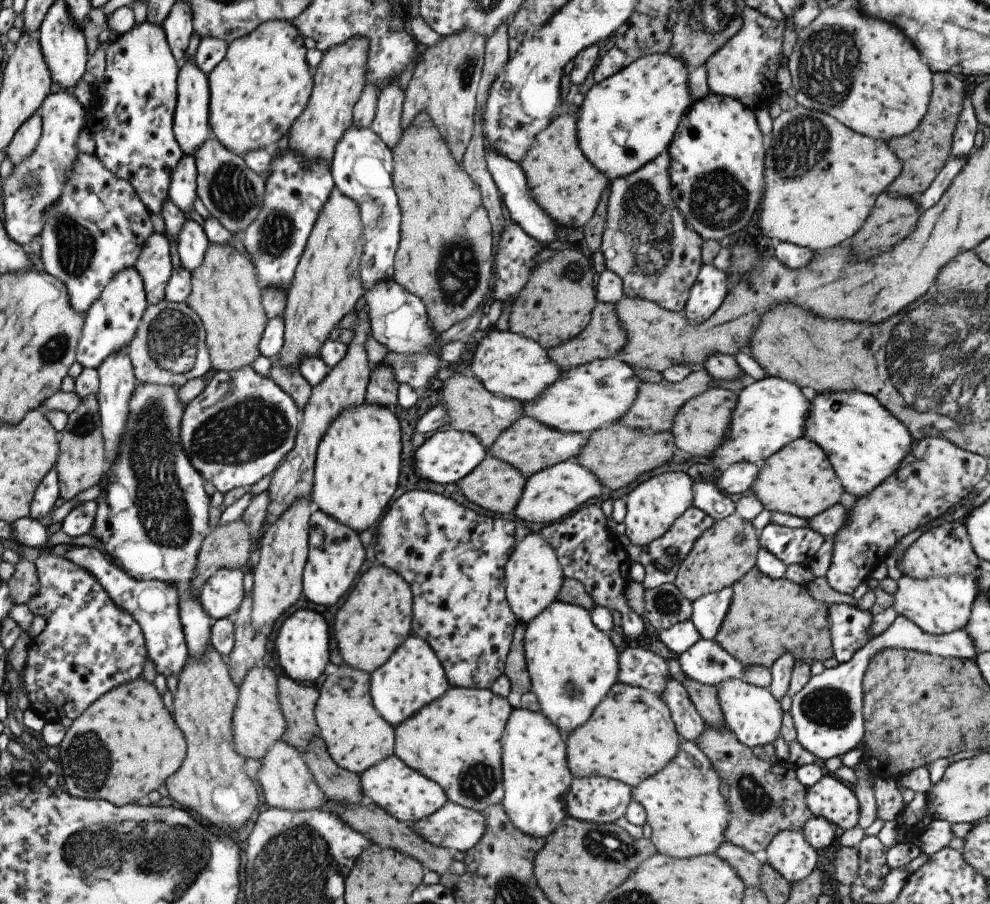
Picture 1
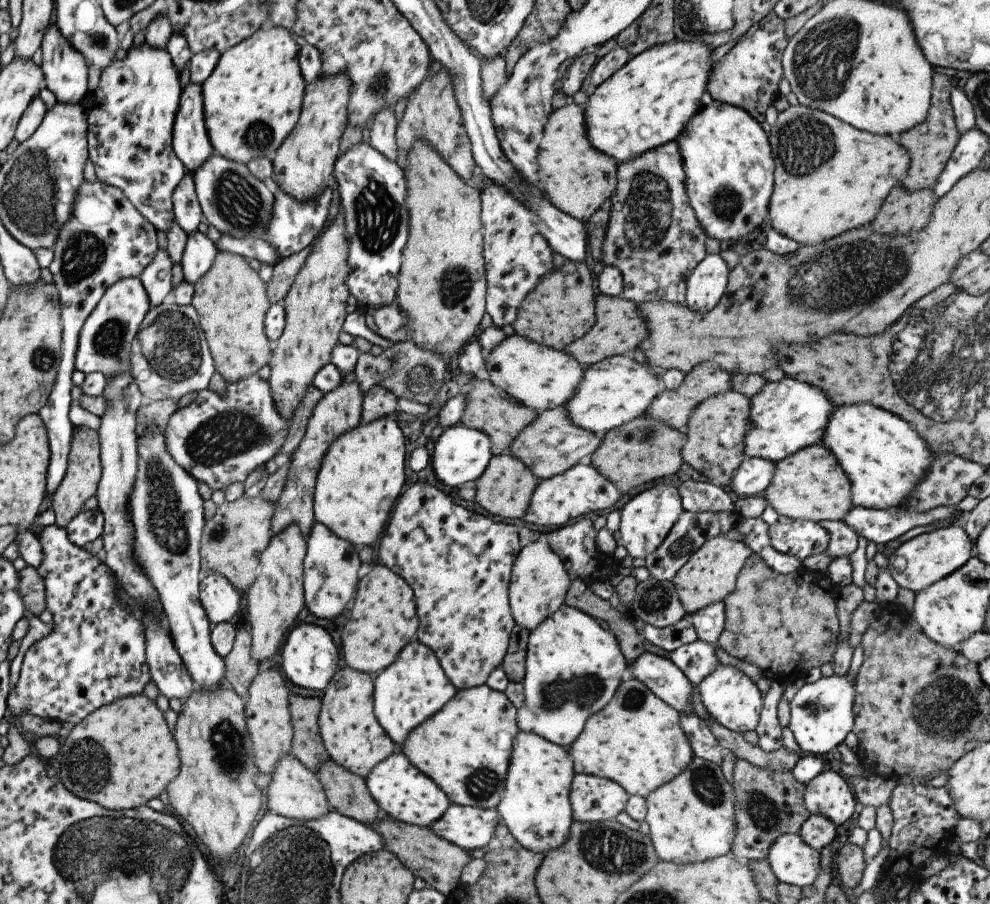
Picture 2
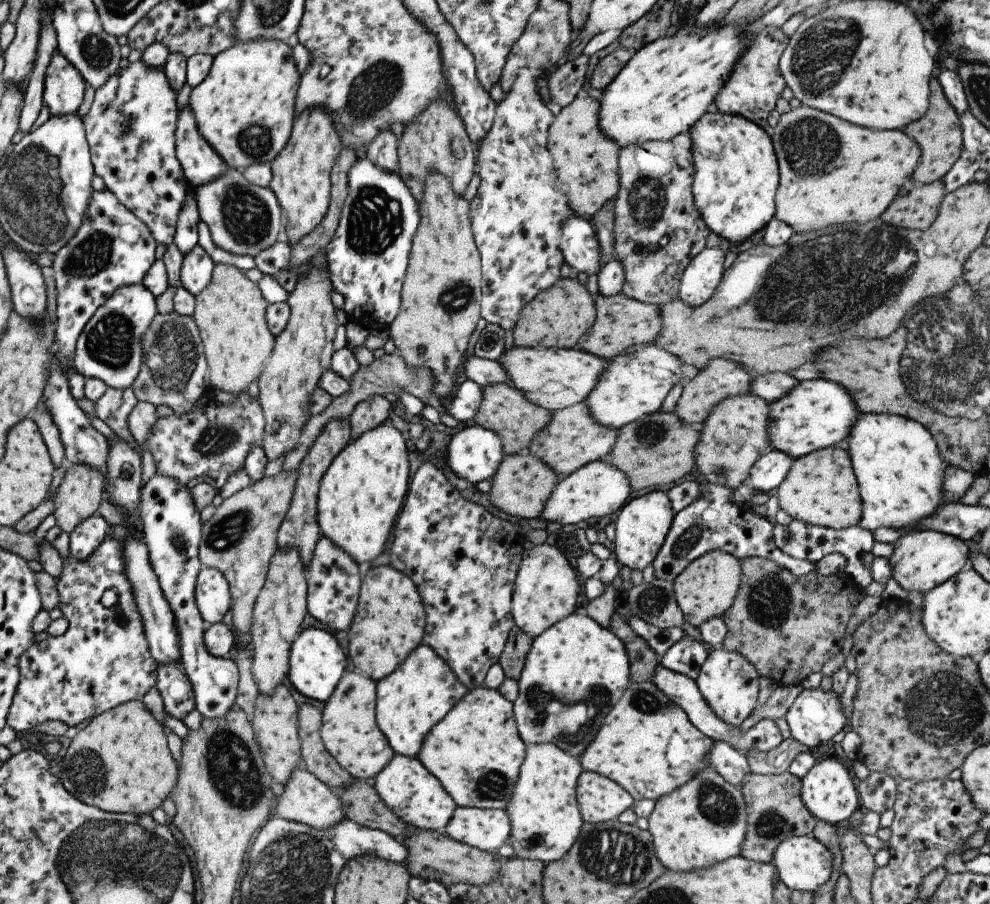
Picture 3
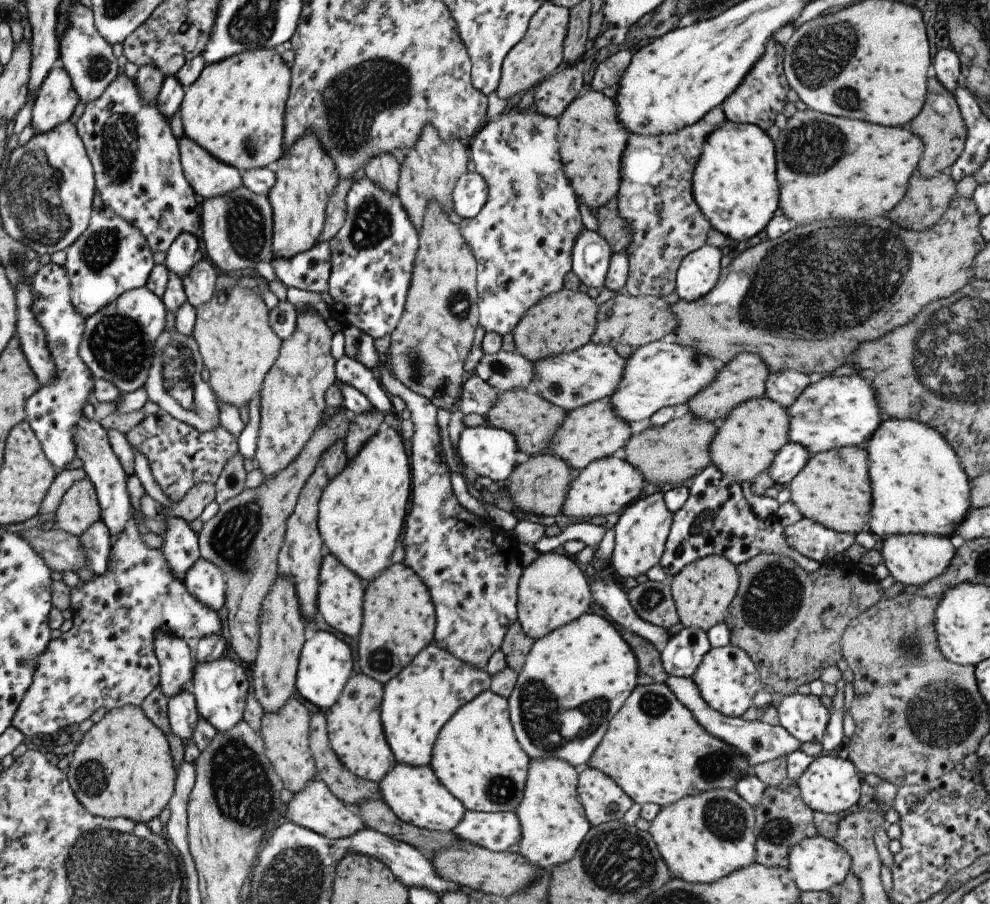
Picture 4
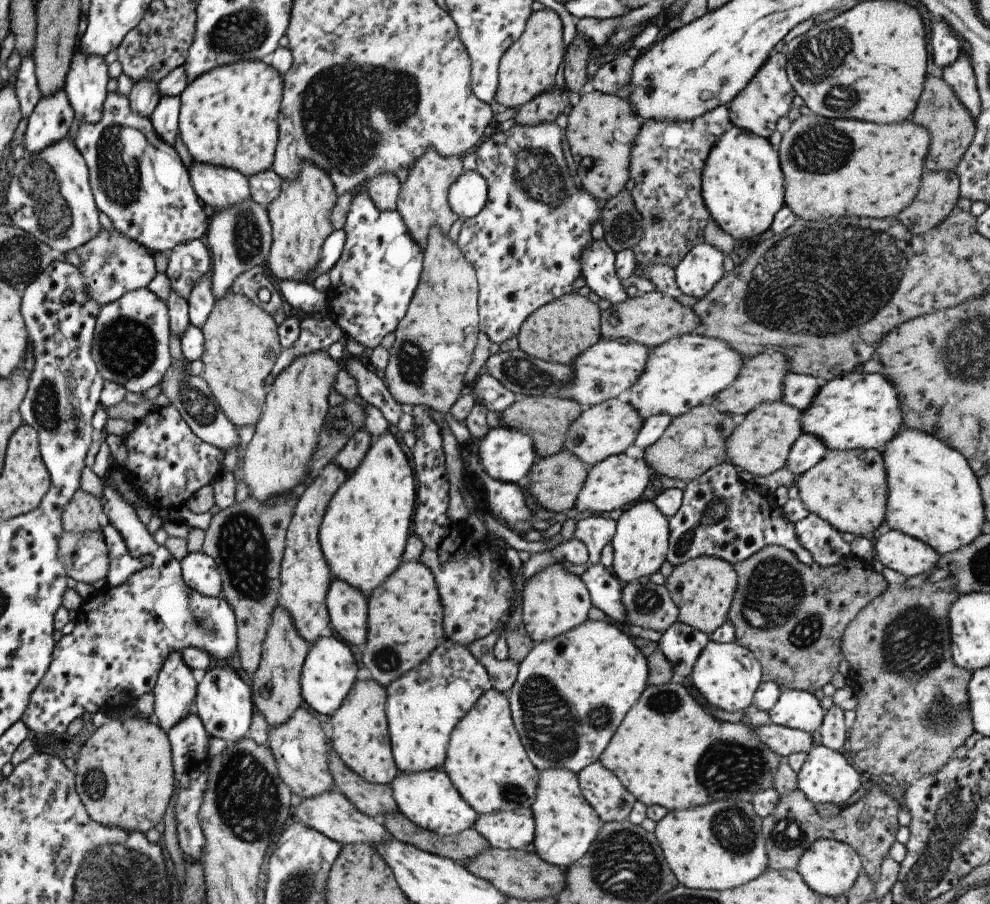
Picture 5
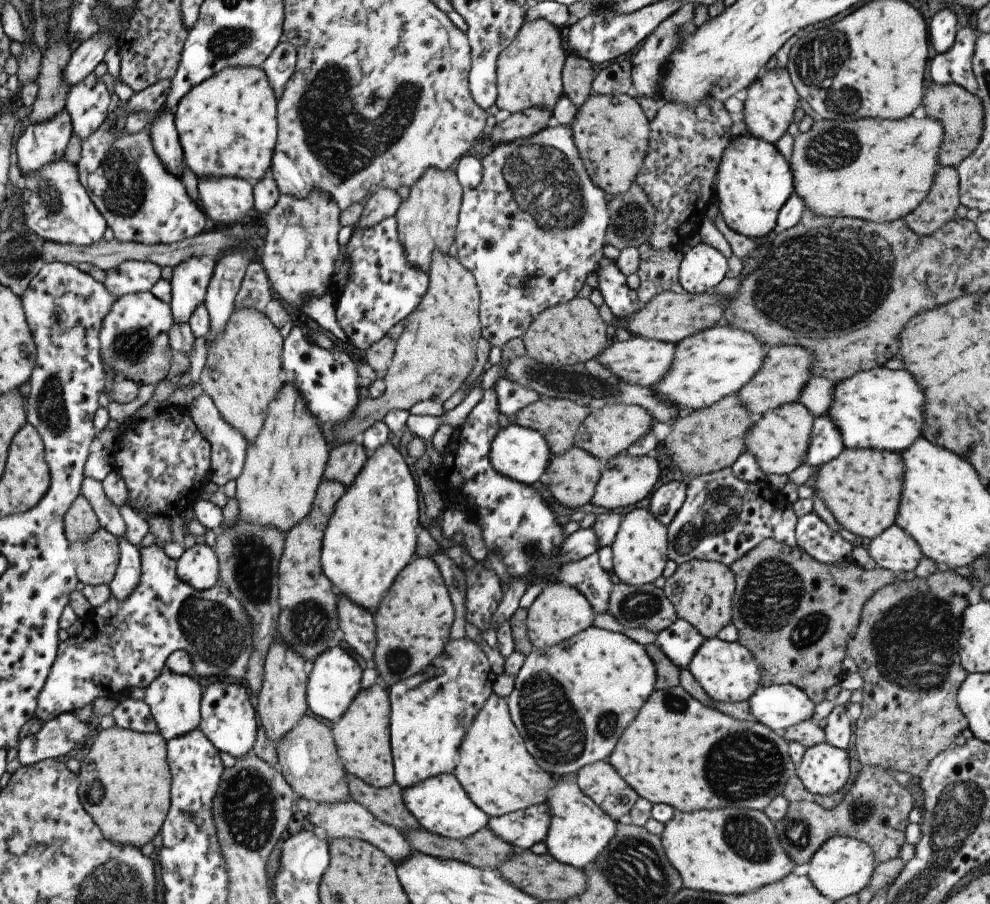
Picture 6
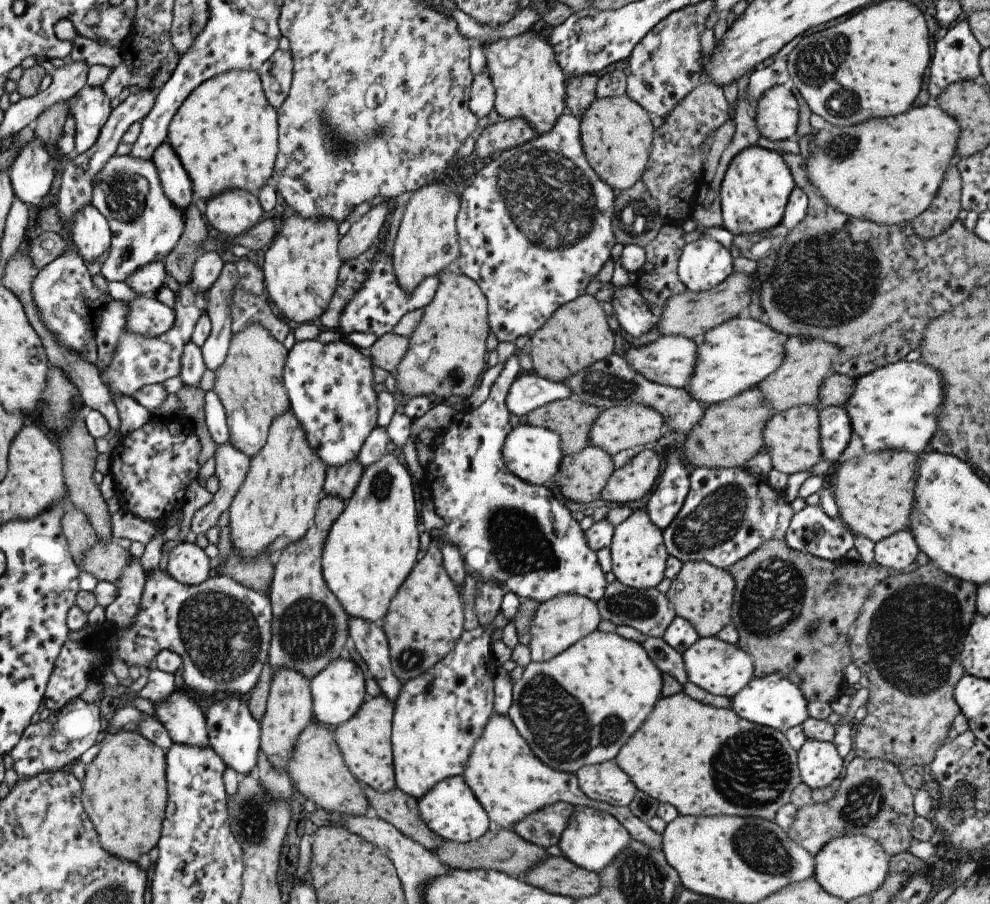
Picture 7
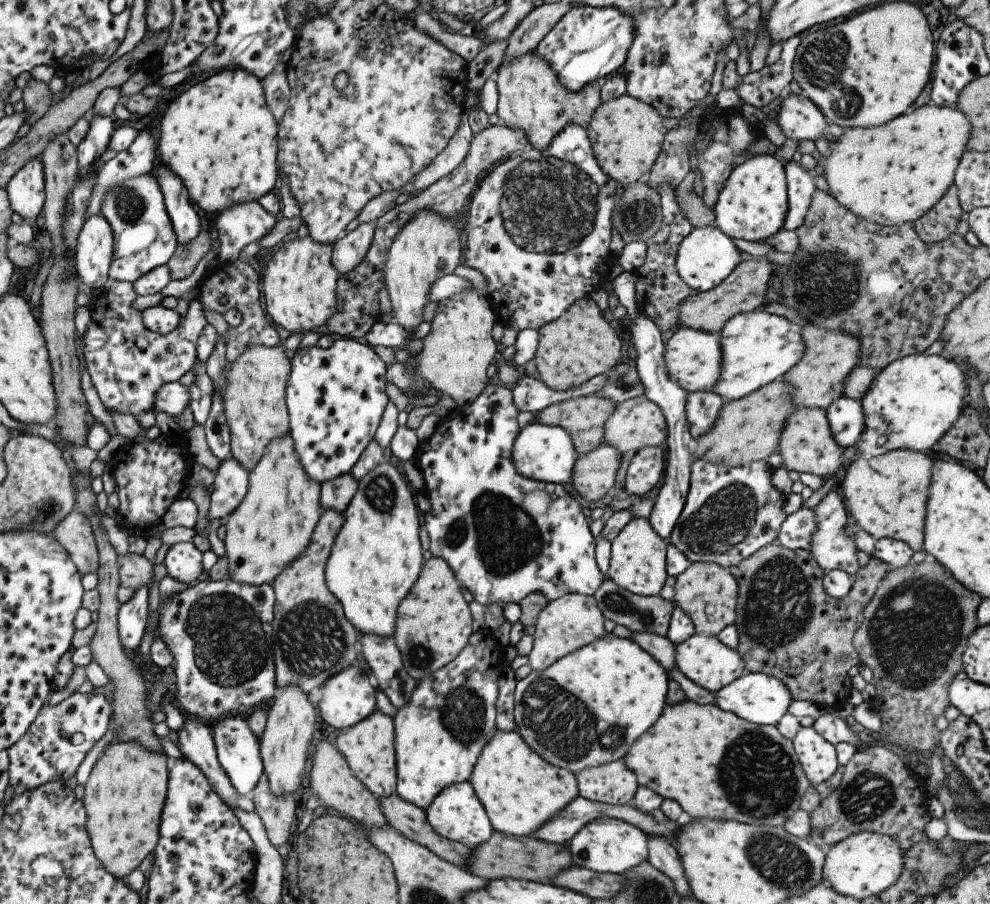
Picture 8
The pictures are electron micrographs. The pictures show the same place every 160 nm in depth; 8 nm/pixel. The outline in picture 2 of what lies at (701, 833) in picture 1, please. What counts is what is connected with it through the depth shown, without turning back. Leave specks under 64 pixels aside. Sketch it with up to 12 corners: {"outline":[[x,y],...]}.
{"outline":[[693,757],[649,792],[644,821],[658,861],[724,856],[734,793]]}

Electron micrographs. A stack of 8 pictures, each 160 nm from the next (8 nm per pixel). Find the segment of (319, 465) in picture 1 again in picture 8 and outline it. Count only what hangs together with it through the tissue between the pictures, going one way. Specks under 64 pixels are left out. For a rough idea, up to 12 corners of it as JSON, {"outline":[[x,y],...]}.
{"outline":[[384,459],[324,566],[359,634],[391,637],[423,564],[415,494]]}

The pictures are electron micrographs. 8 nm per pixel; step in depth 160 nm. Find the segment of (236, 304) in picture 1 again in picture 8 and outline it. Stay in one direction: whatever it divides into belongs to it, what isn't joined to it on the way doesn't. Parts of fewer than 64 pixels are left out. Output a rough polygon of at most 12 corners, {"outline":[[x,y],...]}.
{"outline":[[281,346],[225,372],[230,456],[247,472],[288,432]]}

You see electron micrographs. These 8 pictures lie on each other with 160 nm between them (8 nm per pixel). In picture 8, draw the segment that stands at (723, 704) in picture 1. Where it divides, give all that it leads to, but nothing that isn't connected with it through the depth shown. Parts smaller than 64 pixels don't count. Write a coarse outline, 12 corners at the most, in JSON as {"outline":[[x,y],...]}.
{"outline":[[694,633],[674,645],[675,664],[715,692],[745,674],[736,649]]}

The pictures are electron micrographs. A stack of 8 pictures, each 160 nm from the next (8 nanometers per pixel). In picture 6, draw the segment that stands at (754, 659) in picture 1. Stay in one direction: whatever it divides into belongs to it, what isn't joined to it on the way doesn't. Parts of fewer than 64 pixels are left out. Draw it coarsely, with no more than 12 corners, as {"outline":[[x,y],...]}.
{"outline":[[771,537],[729,567],[736,642],[814,705],[895,580]]}

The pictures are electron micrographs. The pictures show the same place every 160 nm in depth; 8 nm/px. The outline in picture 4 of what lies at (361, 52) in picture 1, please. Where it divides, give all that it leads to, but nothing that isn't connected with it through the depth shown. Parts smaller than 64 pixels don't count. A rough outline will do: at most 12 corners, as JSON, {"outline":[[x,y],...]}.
{"outline":[[313,132],[276,161],[272,258],[317,244],[338,184]]}

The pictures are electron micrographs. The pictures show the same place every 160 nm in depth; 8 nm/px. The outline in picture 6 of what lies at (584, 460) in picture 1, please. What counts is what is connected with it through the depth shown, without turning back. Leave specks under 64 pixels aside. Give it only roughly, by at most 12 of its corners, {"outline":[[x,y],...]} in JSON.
{"outline":[[735,394],[682,413],[662,444],[681,474],[730,467],[754,417]]}

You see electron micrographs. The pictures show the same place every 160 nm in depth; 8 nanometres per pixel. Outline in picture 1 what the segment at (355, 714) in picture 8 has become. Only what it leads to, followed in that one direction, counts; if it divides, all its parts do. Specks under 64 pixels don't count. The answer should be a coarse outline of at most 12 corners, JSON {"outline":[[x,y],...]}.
{"outline":[[297,609],[274,649],[283,674],[317,682],[329,667],[321,614]]}

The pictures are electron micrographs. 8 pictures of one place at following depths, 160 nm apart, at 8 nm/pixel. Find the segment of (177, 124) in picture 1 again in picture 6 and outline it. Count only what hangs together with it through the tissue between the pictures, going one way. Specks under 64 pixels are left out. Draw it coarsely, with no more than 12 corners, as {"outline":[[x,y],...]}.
{"outline":[[201,177],[197,204],[216,227],[251,218],[252,184]]}

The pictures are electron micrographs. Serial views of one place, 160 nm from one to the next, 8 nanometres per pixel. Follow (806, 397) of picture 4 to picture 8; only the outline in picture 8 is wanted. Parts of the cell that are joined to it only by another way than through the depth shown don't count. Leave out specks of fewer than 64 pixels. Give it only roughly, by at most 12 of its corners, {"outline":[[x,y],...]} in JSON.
{"outline":[[941,355],[895,359],[858,400],[864,459],[925,452],[967,405]]}

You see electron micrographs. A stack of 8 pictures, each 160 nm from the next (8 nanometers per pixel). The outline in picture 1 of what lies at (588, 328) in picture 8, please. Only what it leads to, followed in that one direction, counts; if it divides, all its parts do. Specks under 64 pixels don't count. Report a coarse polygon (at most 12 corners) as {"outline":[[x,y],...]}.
{"outline":[[555,251],[530,270],[508,330],[548,350],[596,303],[590,259]]}

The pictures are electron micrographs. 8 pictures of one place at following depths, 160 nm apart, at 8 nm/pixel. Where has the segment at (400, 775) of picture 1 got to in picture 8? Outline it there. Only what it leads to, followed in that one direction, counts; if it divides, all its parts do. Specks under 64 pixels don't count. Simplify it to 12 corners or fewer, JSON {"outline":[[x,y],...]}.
{"outline":[[468,780],[424,808],[433,832],[470,850],[494,831]]}

